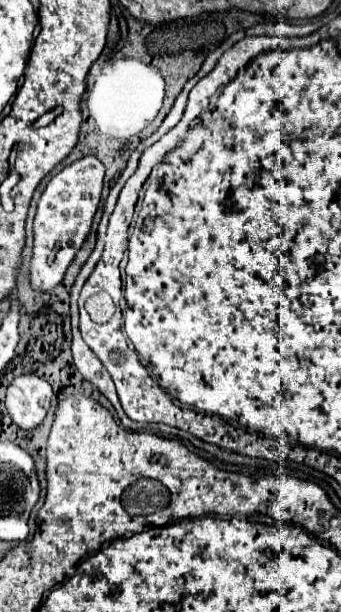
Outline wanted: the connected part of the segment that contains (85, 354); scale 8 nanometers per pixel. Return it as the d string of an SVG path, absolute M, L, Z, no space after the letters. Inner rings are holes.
M70 309L72 313L72 355L74 355L74 365L76 369L82 373L82 377L86 381L90 381L94 387L98 387L98 391L114 405L122 425L124 425L124 411L122 411L122 405L120 405L120 399L116 395L116 389L114 389L114 381L112 377L108 375L108 371L104 369L104 365L100 363L100 359L86 347L82 335L80 335L80 329L78 329L78 309Z

